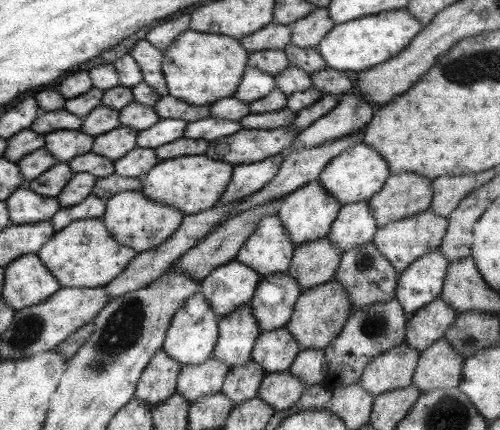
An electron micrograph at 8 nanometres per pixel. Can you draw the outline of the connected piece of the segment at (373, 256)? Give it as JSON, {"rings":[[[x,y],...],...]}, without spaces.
{"rings":[[[370,243],[358,245],[341,254],[340,263],[335,271],[335,280],[345,289],[350,310],[375,302],[386,302],[395,298],[397,273],[393,271],[386,258]]]}

